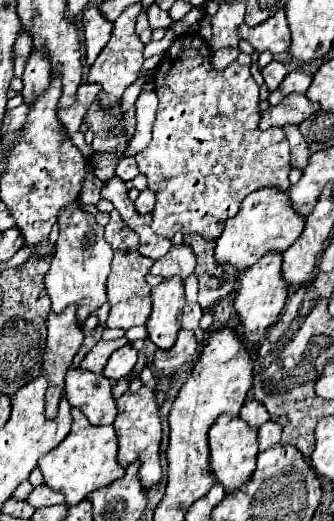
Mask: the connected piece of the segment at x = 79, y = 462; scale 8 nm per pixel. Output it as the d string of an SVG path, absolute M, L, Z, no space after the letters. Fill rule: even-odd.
M72 407L72 429L68 437L48 455L42 455L38 459L38 467L44 475L46 485L62 493L66 505L76 505L82 499L86 499L88 493L102 489L124 477L124 469L116 463L116 449L118 449L118 439L112 425L96 427L84 417L84 413Z

